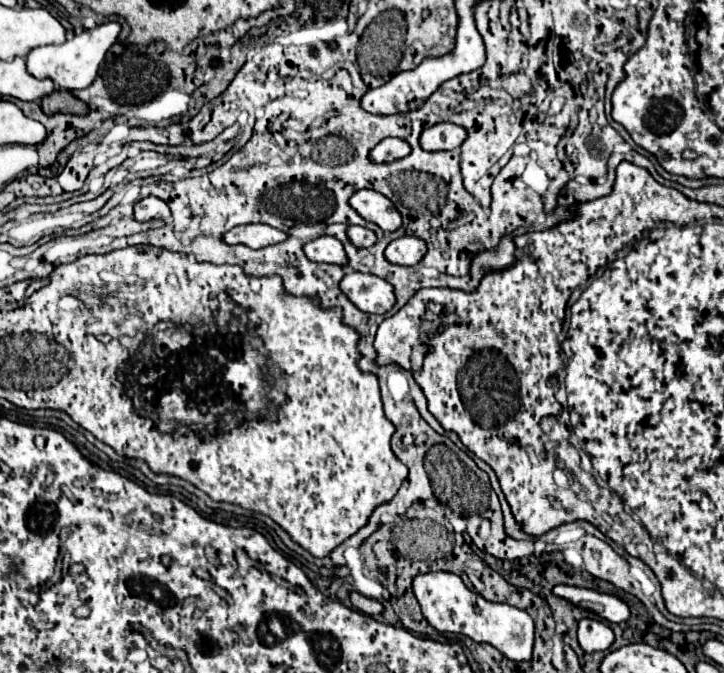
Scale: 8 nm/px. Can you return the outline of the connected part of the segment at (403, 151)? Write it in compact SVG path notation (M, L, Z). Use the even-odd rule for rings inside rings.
M384 138L372 152L372 160L376 162L392 162L392 160L398 160L398 158L404 158L412 152L410 144L402 138Z

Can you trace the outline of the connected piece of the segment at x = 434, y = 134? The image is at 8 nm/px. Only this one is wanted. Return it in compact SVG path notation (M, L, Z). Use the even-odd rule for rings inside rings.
M440 122L430 128L426 128L420 136L420 146L428 152L438 152L438 150L454 150L466 140L468 132L452 122Z

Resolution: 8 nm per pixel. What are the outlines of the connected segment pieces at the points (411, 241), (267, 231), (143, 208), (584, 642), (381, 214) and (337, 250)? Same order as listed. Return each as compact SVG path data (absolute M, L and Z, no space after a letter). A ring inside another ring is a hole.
M402 236L398 240L392 240L386 248L388 260L392 264L404 264L404 266L416 266L422 256L426 254L426 242L418 236Z
M246 224L236 226L230 232L224 234L224 240L228 244L248 244L250 248L264 248L278 242L284 242L288 234L284 230L272 228L268 224Z
M146 196L140 202L136 202L134 206L134 218L144 222L144 220L152 220L152 218L162 218L168 220L170 218L170 208L164 200L156 198L156 196Z
M584 618L578 624L578 642L584 652L598 652L598 650L608 650L614 642L614 632L612 628L594 618Z
M358 190L352 198L350 198L350 206L368 222L378 224L382 230L386 232L394 232L402 226L402 216L396 210L396 206L392 204L390 198L386 198L384 194L376 192L376 190Z
M320 236L312 242L308 242L304 246L304 252L314 262L328 262L328 264L338 264L338 266L348 264L344 244L334 236Z

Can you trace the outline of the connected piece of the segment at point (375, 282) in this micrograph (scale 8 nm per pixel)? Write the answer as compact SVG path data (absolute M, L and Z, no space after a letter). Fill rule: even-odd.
M350 272L342 278L340 288L354 306L368 314L386 314L396 304L394 286L374 274Z

